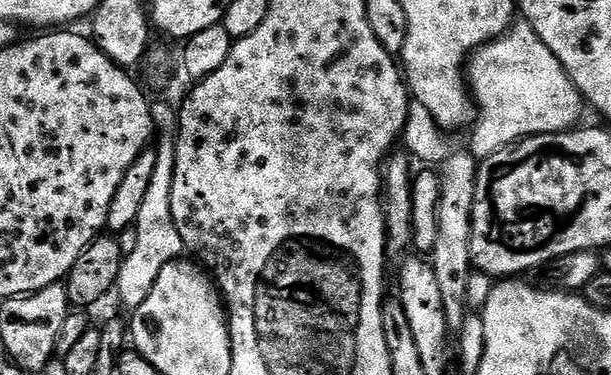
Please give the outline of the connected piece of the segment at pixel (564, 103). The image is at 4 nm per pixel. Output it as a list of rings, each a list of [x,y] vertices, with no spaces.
[[[526,22],[512,23],[498,40],[475,49],[465,65],[465,75],[477,112],[479,108],[469,145],[476,158],[491,156],[526,136],[568,131],[580,123],[579,115],[585,109],[583,95],[557,62],[553,50]]]

